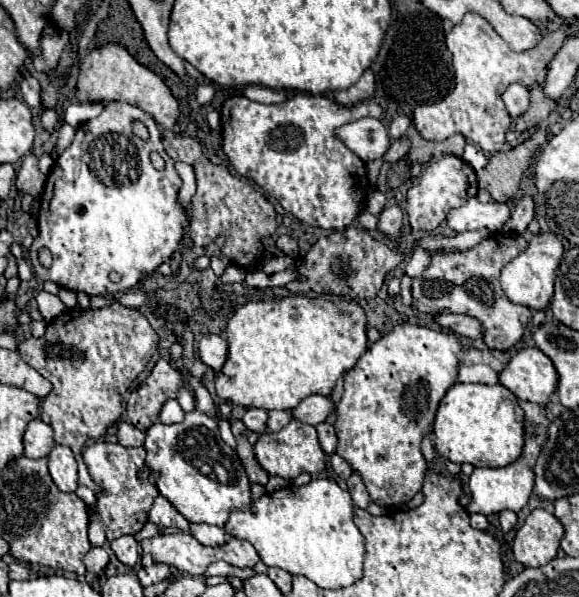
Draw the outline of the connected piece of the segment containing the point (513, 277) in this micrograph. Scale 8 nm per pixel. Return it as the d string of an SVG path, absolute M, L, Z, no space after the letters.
M537 233L531 237L529 247L521 251L513 261L509 261L501 271L501 287L505 295L513 303L527 305L529 309L543 309L547 307L553 285L555 285L555 271L559 267L559 261L563 257L563 245L553 233Z

